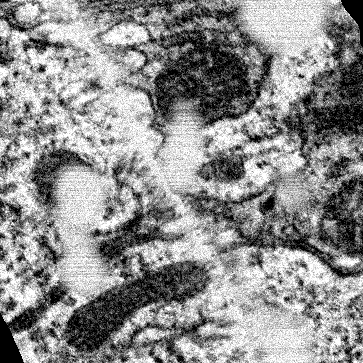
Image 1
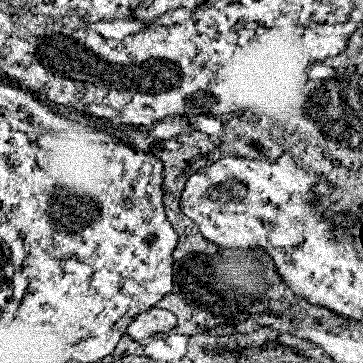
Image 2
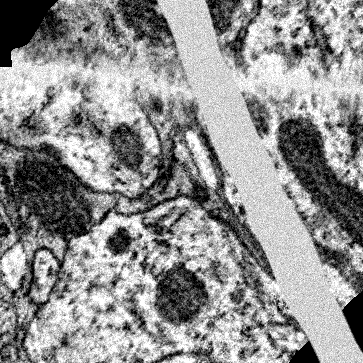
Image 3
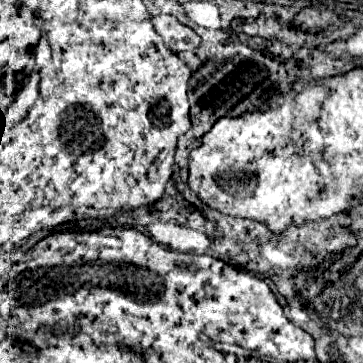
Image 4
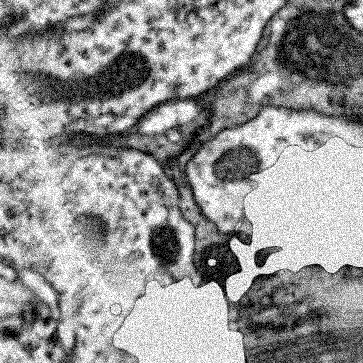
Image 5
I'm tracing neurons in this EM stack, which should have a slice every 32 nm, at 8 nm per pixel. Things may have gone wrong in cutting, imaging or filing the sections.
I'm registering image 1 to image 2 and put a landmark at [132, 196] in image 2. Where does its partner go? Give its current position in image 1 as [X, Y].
[126, 170]

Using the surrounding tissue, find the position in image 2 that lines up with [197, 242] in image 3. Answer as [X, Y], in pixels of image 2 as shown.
[115, 174]

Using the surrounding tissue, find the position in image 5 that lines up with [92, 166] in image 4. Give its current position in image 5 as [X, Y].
[90, 198]

